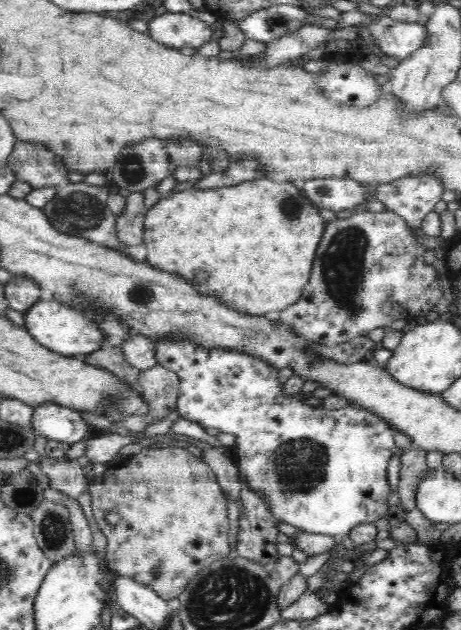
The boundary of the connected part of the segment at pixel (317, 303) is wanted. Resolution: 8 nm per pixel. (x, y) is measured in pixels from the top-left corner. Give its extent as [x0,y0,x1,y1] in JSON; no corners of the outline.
[277,210,444,346]

